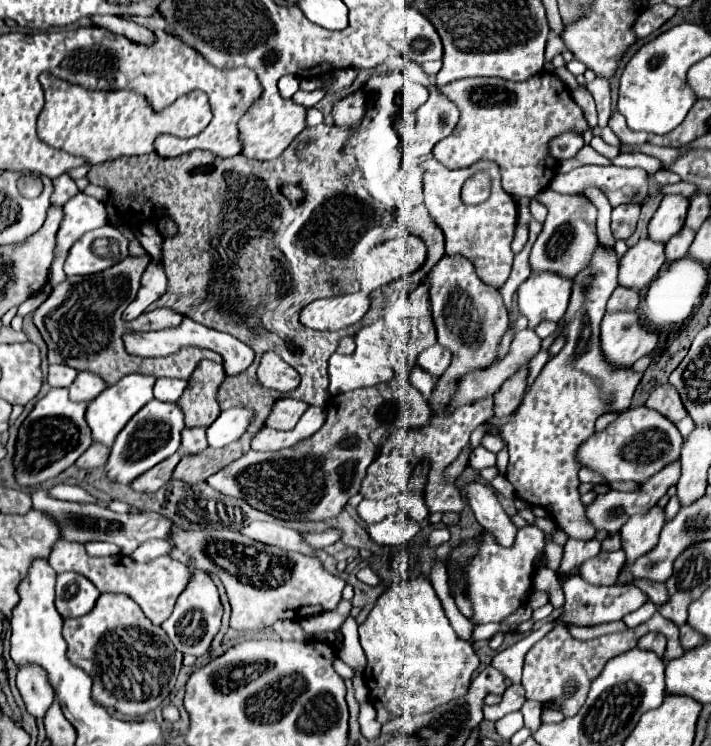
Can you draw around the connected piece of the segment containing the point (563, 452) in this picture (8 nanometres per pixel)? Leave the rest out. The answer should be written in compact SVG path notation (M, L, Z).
M598 246L598 252L594 254L594 264L590 264L590 268L582 270L574 278L570 306L568 306L566 316L564 316L566 328L562 332L566 336L566 346L562 348L560 354L552 356L548 360L548 364L542 368L542 372L538 374L538 378L534 380L530 390L526 392L514 418L510 418L506 424L494 424L494 422L482 424L472 432L469 440L470 452L472 452L482 444L484 434L494 434L494 430L496 430L498 436L508 444L508 450L510 450L510 464L506 470L506 478L516 488L518 498L526 500L528 504L546 508L548 514L552 516L552 520L570 538L578 538L578 540L590 540L590 536L596 534L596 528L588 522L586 506L580 500L580 492L578 492L580 462L576 458L576 452L594 434L594 422L598 416L608 414L608 412L620 414L620 412L626 412L630 408L634 390L636 390L638 382L642 380L640 372L634 372L632 368L620 368L620 366L610 364L604 358L602 348L600 348L600 318L606 312L606 302L608 302L610 294L618 286L616 276L618 276L618 266L616 266L614 250L604 250L602 246Z

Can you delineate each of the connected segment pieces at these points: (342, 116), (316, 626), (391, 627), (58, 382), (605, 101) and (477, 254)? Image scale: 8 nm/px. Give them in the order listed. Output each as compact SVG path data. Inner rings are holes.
M352 92L332 104L332 118L338 126L358 126L364 118L364 92Z
M342 600L334 610L305 618L300 622L300 626L308 635L313 636L327 631L334 632L340 628L340 624L344 624L350 610L352 610L352 604L348 600Z
M406 576L390 584L388 590L378 598L368 620L358 628L358 634L368 662L364 668L364 682L368 686L368 698L370 704L376 708L376 720L380 724L398 716L426 714L436 706L448 704L450 700L464 696L474 670L480 666L472 644L456 636L430 580L424 576Z
M54 364L50 366L48 372L48 384L54 388L62 388L62 386L70 386L76 378L78 370L74 370L72 366L64 366L64 364Z
M593 80L587 85L587 89L596 102L598 126L606 127L612 112L610 84L607 80Z
M430 158L422 164L426 168L424 176L424 204L430 216L438 222L446 236L446 254L448 256L464 256L472 262L478 278L488 286L502 288L510 276L514 254L510 250L510 242L514 238L516 222L518 222L518 202L510 194L506 194L500 186L500 172L498 164L480 160L468 168L448 170L436 158ZM476 172L488 172L492 178L492 196L478 206L468 206L460 198L462 184L474 176Z

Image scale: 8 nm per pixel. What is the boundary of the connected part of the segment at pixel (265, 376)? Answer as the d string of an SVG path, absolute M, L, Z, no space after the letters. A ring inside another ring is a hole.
M272 351L263 354L257 376L262 386L280 392L290 392L300 382L300 376L286 362L282 362L276 352Z

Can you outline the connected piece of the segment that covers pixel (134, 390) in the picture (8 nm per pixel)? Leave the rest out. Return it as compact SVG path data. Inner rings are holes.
M128 374L124 376L118 384L114 386L108 386L94 402L88 404L88 414L86 414L86 420L88 420L88 426L92 430L92 438L94 442L100 442L100 444L114 444L118 432L128 424L128 420L144 406L148 404L154 394L152 394L152 388L154 388L154 382L156 382L156 376L152 374Z

